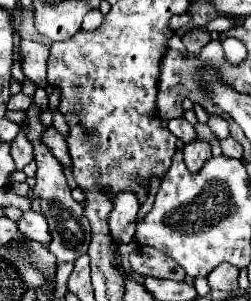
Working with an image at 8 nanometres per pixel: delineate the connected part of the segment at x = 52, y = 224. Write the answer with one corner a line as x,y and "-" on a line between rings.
35,117
29,121
27,129
25,129
25,135
27,139
33,143
33,151
35,151
35,161
37,161
37,185
33,187
33,211
41,213
47,223
49,223
49,229
51,229
51,245
49,245
49,251
55,255
57,263
73,263
77,257
81,257
87,249
87,243
91,241
91,229
89,229
89,223
87,219
83,217
83,205
77,203
73,197
71,197
71,189
65,181
65,175
63,175
63,167
59,165
59,161
53,157
53,153
39,141
39,135
41,131
45,129
45,125
41,125
41,121

